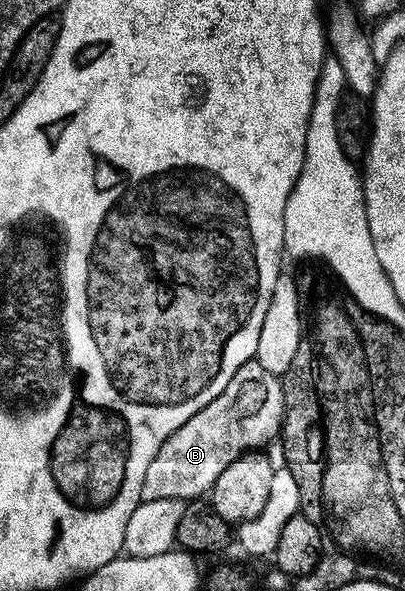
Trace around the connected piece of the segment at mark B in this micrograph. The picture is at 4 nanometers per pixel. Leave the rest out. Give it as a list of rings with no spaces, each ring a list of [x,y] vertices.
[[[257,360],[245,362],[228,380],[228,388],[212,400],[196,416],[192,416],[156,452],[152,464],[148,466],[148,473],[144,476],[144,488],[142,489],[142,501],[148,500],[180,500],[189,503],[190,498],[198,498],[209,495],[210,489],[220,480],[220,474],[238,457],[247,451],[257,451],[259,448],[266,448],[270,441],[281,435],[282,427],[286,420],[286,405],[284,404],[284,392],[282,391],[282,380],[279,375],[268,372]]]

